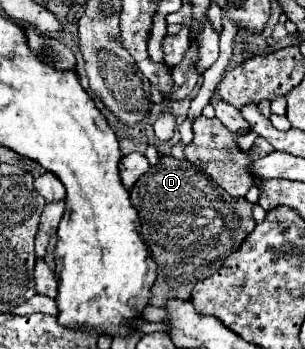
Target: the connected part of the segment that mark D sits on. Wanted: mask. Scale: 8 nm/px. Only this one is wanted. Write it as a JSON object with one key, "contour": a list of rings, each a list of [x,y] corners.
{"contour":[[[158,152],[158,158],[158,166],[150,166],[130,190],[132,206],[140,216],[142,238],[158,264],[152,306],[164,306],[168,298],[188,300],[196,282],[216,272],[256,226],[252,204],[246,198],[232,198],[188,160],[176,160],[162,152]]]}

